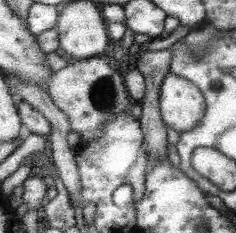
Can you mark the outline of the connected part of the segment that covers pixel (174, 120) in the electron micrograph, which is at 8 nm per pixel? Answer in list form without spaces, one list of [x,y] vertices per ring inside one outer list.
[[[169,71],[163,83],[163,119],[179,133],[197,127],[207,113],[207,95],[187,77]]]

